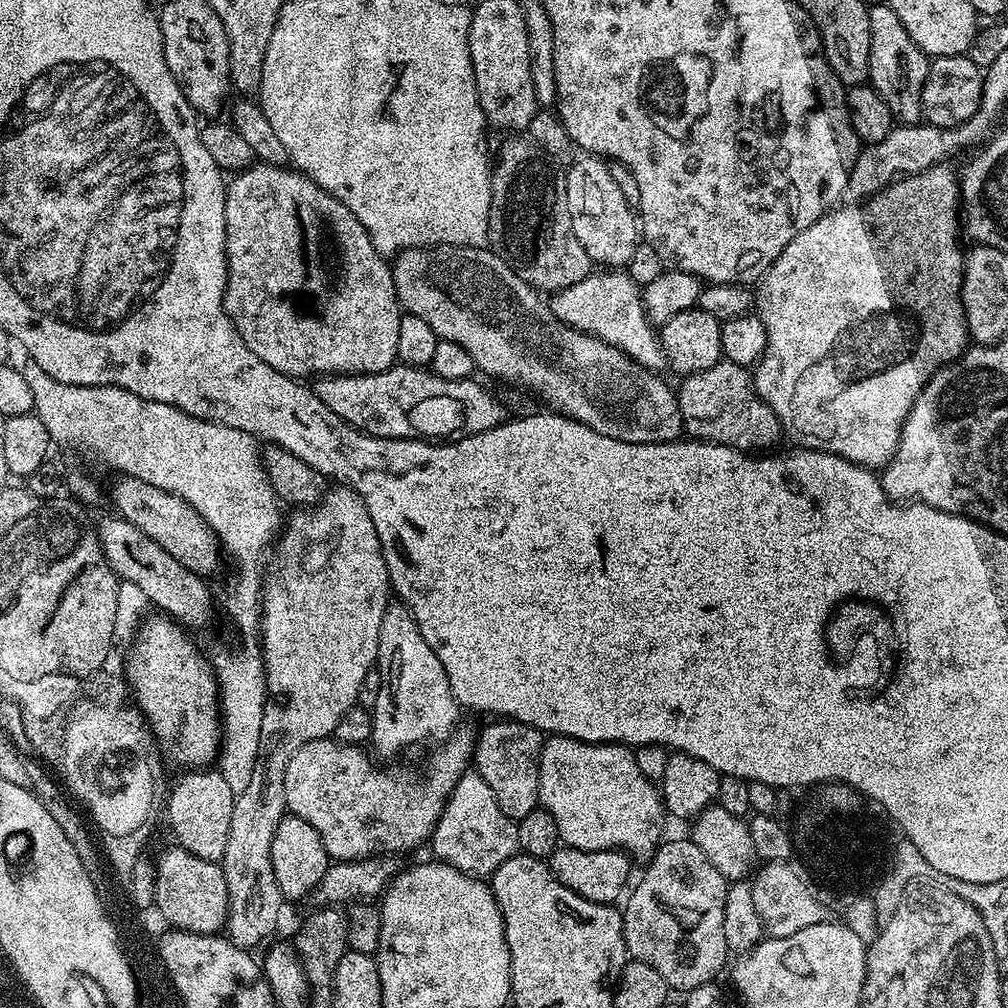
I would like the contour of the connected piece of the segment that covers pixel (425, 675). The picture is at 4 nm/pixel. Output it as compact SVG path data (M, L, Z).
M389 603L382 618L382 630L378 630L378 667L382 674L382 690L378 702L371 708L371 747L376 747L384 756L392 756L411 744L423 740L443 742L457 731L456 719L462 713L456 695L450 690L446 670L438 662L438 654L430 650L418 622L414 622L412 612L405 604Z

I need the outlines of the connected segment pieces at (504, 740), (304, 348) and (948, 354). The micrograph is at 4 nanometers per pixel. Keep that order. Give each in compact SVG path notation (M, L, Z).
M507 718L497 719L474 740L474 771L494 790L506 818L520 821L540 804L540 751L545 737L534 726Z
M256 162L238 171L227 181L224 194L224 216L226 217L226 254L228 255L228 281L224 291L224 309L234 322L242 342L266 366L274 366L282 374L293 378L319 378L325 374L359 374L362 372L385 372L397 363L398 324L402 315L402 305L396 297L396 287L392 281L389 261L382 255L372 240L372 234L362 221L338 198L322 190L308 176L288 166Z
M941 162L933 168L897 178L871 196L849 203L849 208L833 207L817 218L809 228L797 234L759 281L760 296L758 292L754 304L764 323L766 346L754 368L754 392L763 404L769 404L770 410L778 414L783 435L789 436L796 443L793 445L814 452L829 452L852 464L861 464L863 468L883 469L892 461L904 419L910 414L920 391L928 385L928 379L945 364L957 360L961 352L969 347L968 320L964 316L964 300L960 297L960 288L964 285L966 255L965 249L960 249L962 220L958 209L961 202L960 196L954 196L954 182L958 176L950 174L958 174L957 169L951 163Z

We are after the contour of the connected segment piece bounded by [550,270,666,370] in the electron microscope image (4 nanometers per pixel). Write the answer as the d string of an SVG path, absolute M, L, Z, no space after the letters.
M593 271L568 289L555 293L551 299L552 313L564 324L589 336L597 336L615 348L621 348L627 356L646 369L660 370L660 367L665 367L664 348L646 311L641 285L636 284L625 271Z

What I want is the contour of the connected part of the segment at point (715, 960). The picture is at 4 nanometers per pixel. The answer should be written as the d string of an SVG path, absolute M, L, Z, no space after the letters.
M691 838L665 839L652 853L647 864L644 877L637 882L636 889L634 884L627 893L628 905L623 905L622 908L624 941L629 957L638 962L646 962L646 966L654 966L654 970L658 970L658 974L662 974L662 978L668 983L669 989L676 991L677 988L680 994L687 994L693 988L713 983L717 979L716 975L723 970L724 963L726 968L730 960L724 929L729 881L724 880L718 870L714 870L710 858L706 858L706 854L698 850Z

